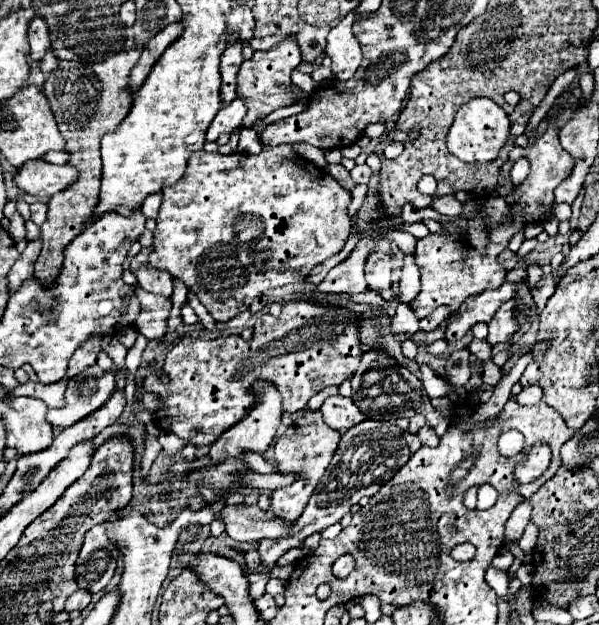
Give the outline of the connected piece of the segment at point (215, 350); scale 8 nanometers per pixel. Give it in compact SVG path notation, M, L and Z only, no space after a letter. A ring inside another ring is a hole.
M288 301L282 307L280 317L262 315L254 325L252 339L244 341L240 335L222 335L216 339L182 339L174 345L164 361L162 371L170 377L170 385L164 387L154 373L144 379L146 391L162 397L162 407L156 413L156 423L168 433L190 441L192 445L210 445L220 437L222 431L238 423L252 407L254 399L248 395L248 387L256 379L274 383L280 389L284 411L300 411L308 399L328 385L340 385L346 377L352 377L362 357L360 345L362 319L350 313L346 307L324 305L318 301Z

